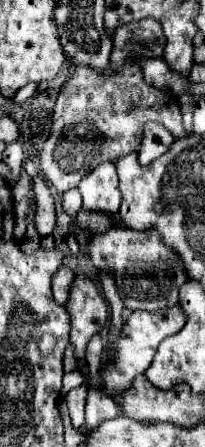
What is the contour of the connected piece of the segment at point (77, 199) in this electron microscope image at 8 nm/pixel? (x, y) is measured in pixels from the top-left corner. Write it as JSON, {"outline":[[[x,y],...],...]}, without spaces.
{"outline":[[[77,188],[63,194],[63,208],[71,218],[75,218],[77,210],[81,210],[81,194],[79,194]]]}

